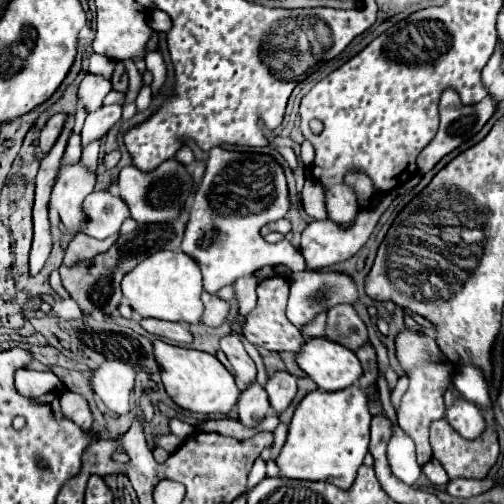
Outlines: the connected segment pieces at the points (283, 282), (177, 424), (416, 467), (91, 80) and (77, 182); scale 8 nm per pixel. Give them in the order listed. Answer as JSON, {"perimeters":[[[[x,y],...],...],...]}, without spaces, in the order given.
{"perimeters":[[[[272,276],[266,278],[264,282],[258,284],[258,304],[256,308],[246,316],[246,324],[242,328],[244,338],[252,344],[252,346],[260,346],[266,350],[274,350],[274,352],[300,352],[304,338],[300,334],[300,330],[288,322],[286,318],[286,300],[288,300],[288,280],[282,276]]],[[[174,418],[174,420],[170,420],[170,432],[180,436],[180,438],[188,438],[195,432],[195,428],[186,422],[182,422],[182,420],[178,420],[178,418]]],[[[394,424],[392,440],[388,442],[388,462],[392,474],[396,474],[404,484],[412,486],[422,474],[422,466],[416,462],[416,450],[410,436],[406,436],[398,424]]],[[[86,74],[86,78],[82,80],[82,84],[78,88],[78,98],[80,98],[82,106],[86,108],[86,112],[94,112],[94,110],[102,108],[102,102],[110,90],[112,90],[110,80]]],[[[82,164],[62,168],[52,190],[50,206],[60,214],[68,232],[80,232],[86,216],[82,212],[84,198],[94,190],[94,174],[86,172]]]]}

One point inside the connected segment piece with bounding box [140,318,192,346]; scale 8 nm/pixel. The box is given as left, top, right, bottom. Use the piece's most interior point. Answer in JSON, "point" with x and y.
{"point":[170,330]}

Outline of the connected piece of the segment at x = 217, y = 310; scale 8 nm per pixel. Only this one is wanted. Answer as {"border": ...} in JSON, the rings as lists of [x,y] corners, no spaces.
{"border":[[[208,292],[202,294],[202,302],[204,302],[204,308],[206,308],[204,314],[202,314],[202,322],[208,324],[208,326],[220,326],[228,316],[230,304],[226,300],[222,300],[220,296],[208,294]]]}

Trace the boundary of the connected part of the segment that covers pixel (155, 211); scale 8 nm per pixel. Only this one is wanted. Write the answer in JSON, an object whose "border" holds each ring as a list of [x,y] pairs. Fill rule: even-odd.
{"border":[[[176,158],[164,160],[158,168],[152,172],[140,172],[136,166],[126,166],[120,170],[118,176],[118,194],[128,204],[130,214],[140,224],[154,224],[154,222],[172,222],[180,212],[184,210],[184,202],[188,198],[188,192],[194,192],[194,180],[188,172],[188,166],[180,164]]]}

